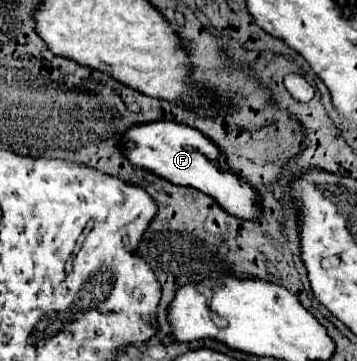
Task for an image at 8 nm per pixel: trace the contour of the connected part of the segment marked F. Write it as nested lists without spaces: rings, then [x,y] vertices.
[[[156,121],[146,125],[134,125],[122,137],[122,147],[124,155],[134,165],[168,179],[174,185],[200,189],[202,193],[216,199],[216,203],[220,203],[230,215],[236,215],[238,219],[260,219],[260,193],[242,175],[236,175],[236,171],[232,171],[226,165],[224,151],[220,151],[220,147],[216,147],[204,133],[188,125]]]

